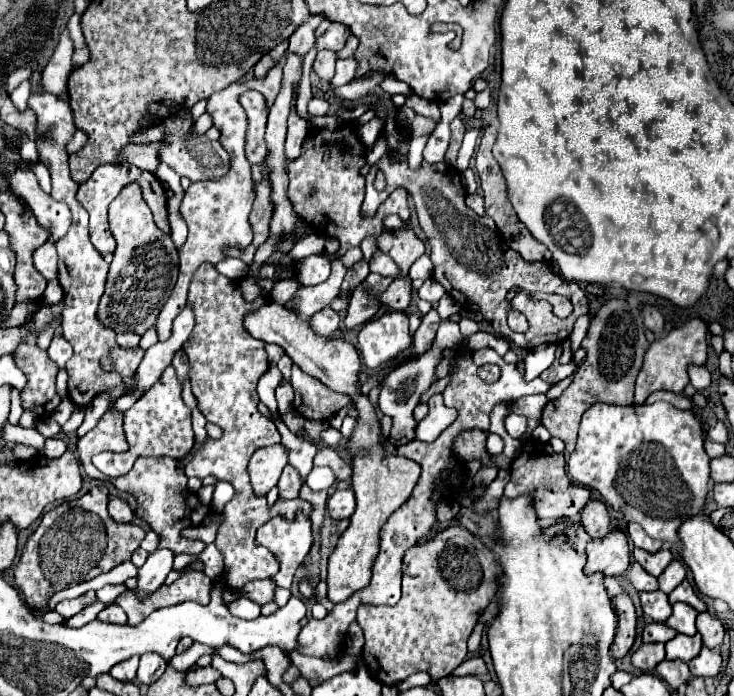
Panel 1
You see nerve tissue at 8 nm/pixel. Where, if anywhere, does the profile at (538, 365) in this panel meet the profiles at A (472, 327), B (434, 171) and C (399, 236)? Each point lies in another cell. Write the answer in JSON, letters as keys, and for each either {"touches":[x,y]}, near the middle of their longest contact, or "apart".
{"A":"apart","B":{"touches":[543,344]},"C":"apart"}

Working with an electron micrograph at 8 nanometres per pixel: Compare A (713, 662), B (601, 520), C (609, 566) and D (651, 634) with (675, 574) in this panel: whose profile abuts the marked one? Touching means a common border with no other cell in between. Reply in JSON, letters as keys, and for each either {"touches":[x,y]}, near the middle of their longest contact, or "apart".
{"A":"apart","B":"apart","C":"apart","D":"apart"}

